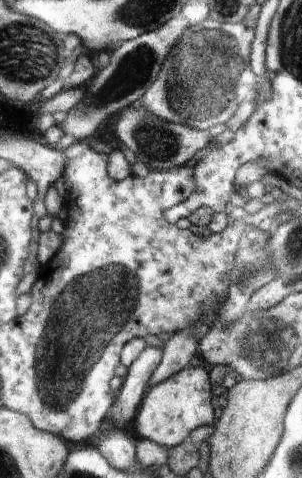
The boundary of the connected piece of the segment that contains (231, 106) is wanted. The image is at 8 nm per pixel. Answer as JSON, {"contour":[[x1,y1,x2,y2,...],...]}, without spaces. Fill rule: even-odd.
{"contour":[[207,17,191,24,167,55,153,85,143,94,141,104,151,115,171,124,185,125,199,132,227,121,239,107,237,77,249,69,255,30,245,23,219,23],[191,41,191,57,189,57],[191,59,191,61,189,61]]}

